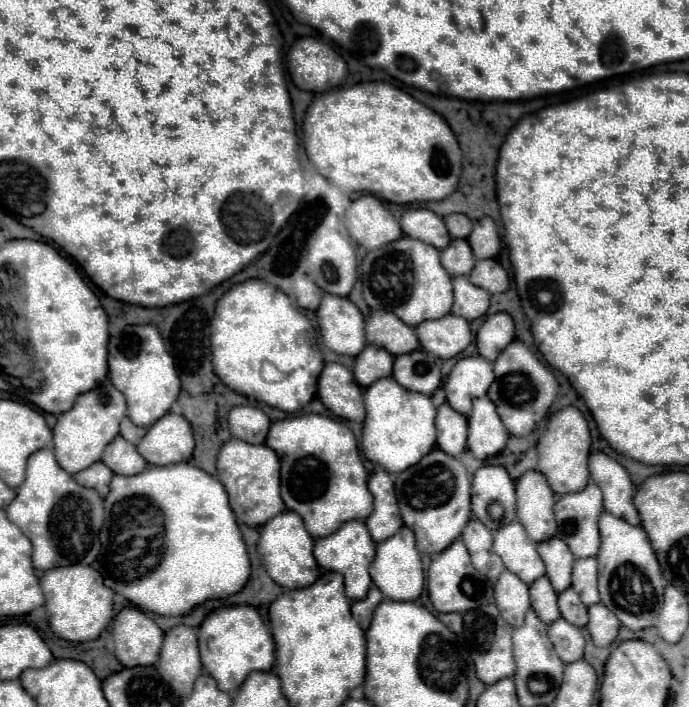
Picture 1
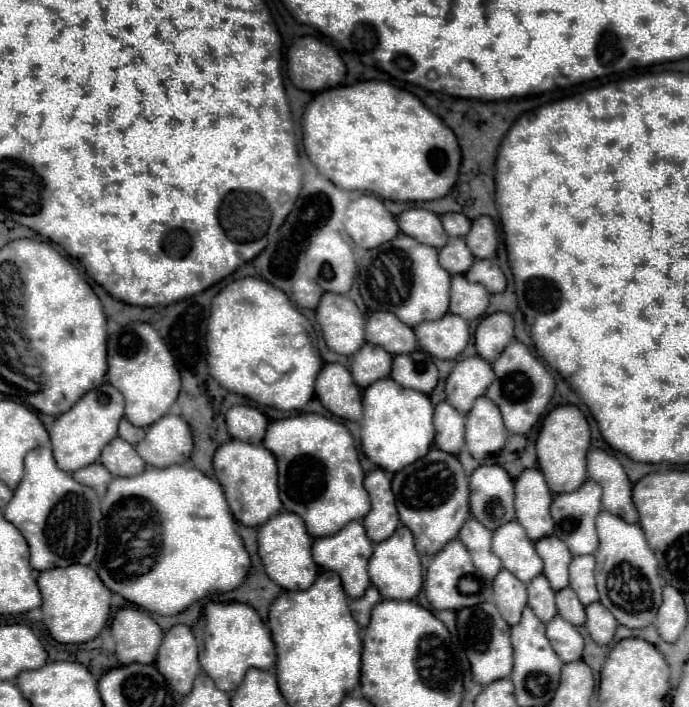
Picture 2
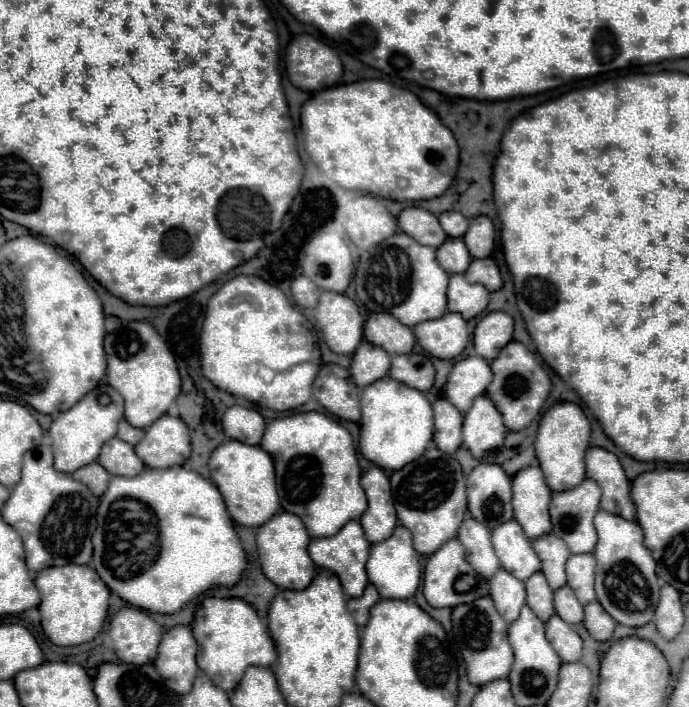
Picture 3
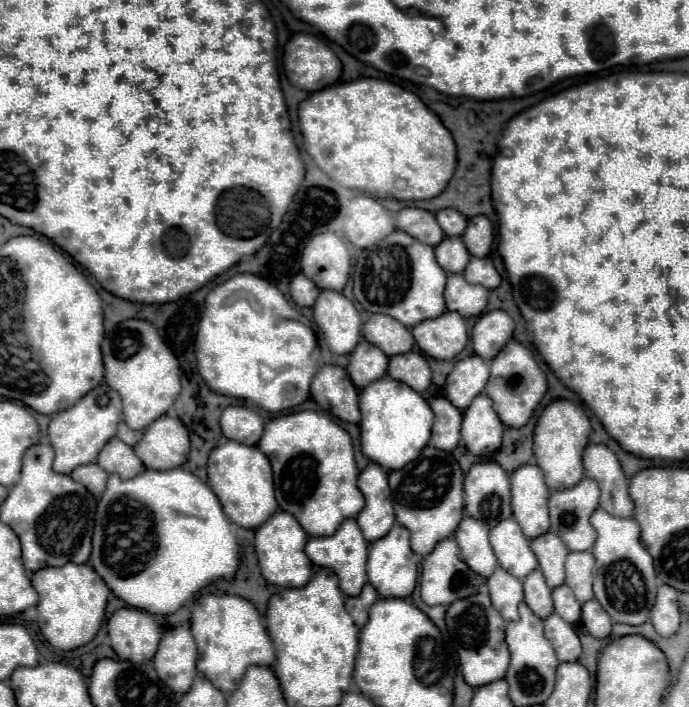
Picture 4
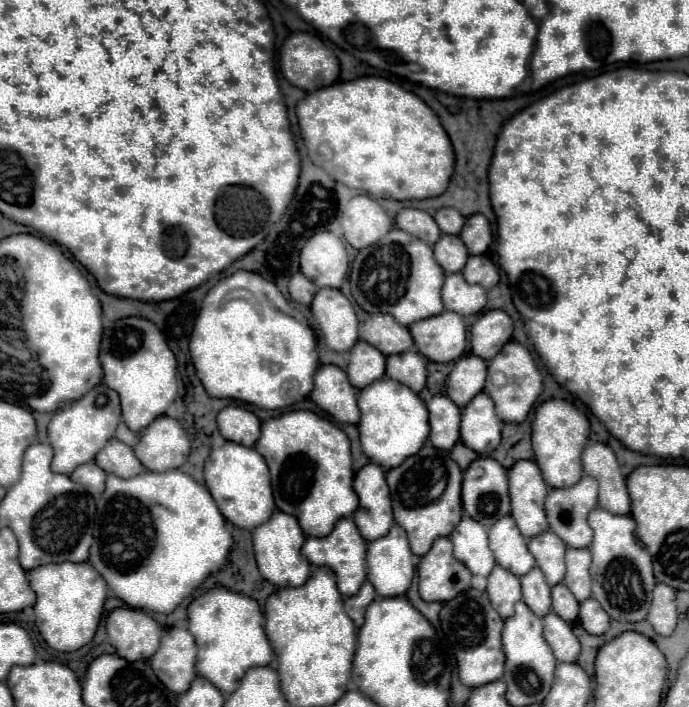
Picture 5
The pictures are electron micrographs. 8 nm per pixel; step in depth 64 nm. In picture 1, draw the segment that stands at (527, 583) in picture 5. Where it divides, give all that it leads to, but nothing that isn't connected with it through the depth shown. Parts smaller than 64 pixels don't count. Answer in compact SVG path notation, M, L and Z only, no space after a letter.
M546 576L538 578L532 586L530 586L530 598L532 598L532 610L538 614L538 618L544 624L552 624L554 620L560 618L558 612L558 604L556 604L556 590L552 588L552 584L548 582Z

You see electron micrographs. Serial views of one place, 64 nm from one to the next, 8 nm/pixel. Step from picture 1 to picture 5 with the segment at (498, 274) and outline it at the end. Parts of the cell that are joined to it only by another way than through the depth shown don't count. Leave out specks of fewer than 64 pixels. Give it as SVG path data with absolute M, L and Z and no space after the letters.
M470 256L462 270L462 276L466 282L480 284L484 288L494 288L498 284L498 270L486 256Z

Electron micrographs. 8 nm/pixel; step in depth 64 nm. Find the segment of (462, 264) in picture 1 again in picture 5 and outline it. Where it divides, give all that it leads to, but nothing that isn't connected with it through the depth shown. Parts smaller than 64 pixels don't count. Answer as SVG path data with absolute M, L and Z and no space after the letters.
M442 236L434 246L434 258L446 274L460 272L468 260L468 250L460 236Z

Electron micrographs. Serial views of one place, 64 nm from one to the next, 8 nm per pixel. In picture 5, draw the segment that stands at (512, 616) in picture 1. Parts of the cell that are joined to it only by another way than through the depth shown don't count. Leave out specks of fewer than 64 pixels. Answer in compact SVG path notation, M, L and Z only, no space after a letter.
M496 566L488 576L486 592L490 596L492 606L496 606L496 612L506 620L514 614L514 604L522 598L520 578L516 578L502 566Z

